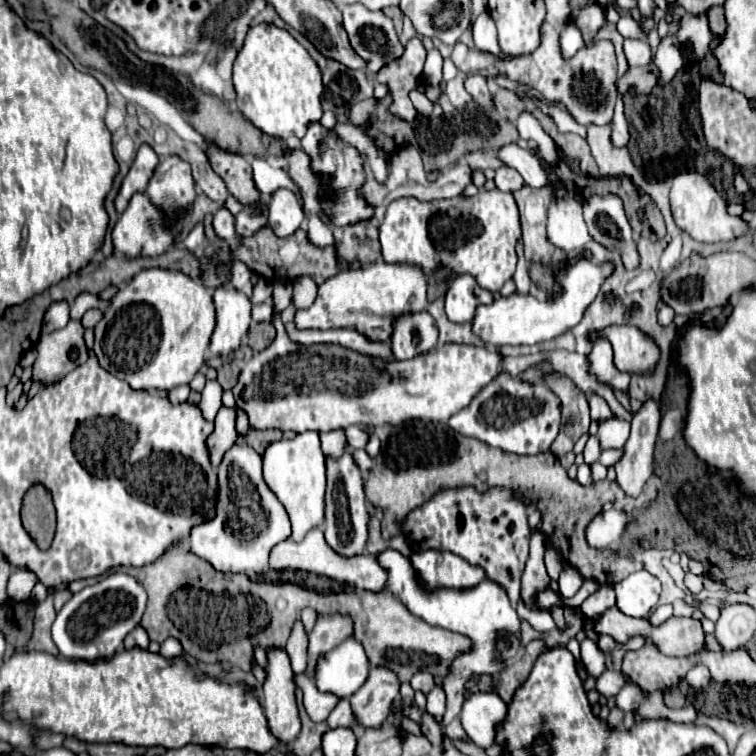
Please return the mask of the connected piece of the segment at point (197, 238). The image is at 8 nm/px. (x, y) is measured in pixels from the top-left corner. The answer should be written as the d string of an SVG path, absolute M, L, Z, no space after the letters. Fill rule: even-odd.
M203 221L201 223L197 223L195 227L193 227L193 231L185 237L185 241L183 241L183 245L189 249L189 251L195 251L199 245L203 245L205 243L205 229L203 229L205 225L203 225Z

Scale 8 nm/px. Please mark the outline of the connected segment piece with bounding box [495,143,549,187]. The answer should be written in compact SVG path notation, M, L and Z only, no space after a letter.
M511 143L511 145L499 147L495 151L495 157L503 165L517 169L521 173L521 177L525 179L525 183L531 187L545 187L549 183L545 177L545 169L543 169L541 161L529 149L521 149L519 145Z

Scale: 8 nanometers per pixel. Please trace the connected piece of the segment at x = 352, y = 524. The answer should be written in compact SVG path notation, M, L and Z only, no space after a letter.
M345 453L341 459L327 459L327 495L325 495L325 541L327 545L343 555L363 555L369 539L369 509L363 493L363 477L353 463L353 457Z

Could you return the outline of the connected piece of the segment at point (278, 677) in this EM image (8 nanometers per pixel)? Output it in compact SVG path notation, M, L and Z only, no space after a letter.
M269 647L267 649L267 667L265 667L265 683L263 683L263 709L269 721L271 733L281 741L281 743L293 743L297 735L301 733L301 719L299 719L299 709L297 709L297 699L295 699L295 673L291 669L291 659L283 647Z

